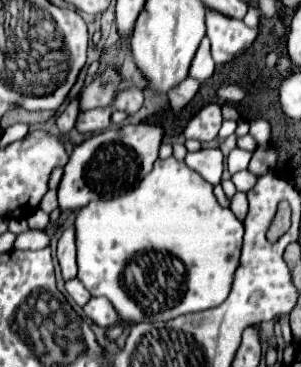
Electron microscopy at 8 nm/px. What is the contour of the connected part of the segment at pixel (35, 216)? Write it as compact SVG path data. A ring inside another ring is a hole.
M35 210L29 218L27 218L27 222L29 222L29 228L31 230L43 230L47 224L49 224L49 216L43 212L43 210Z

